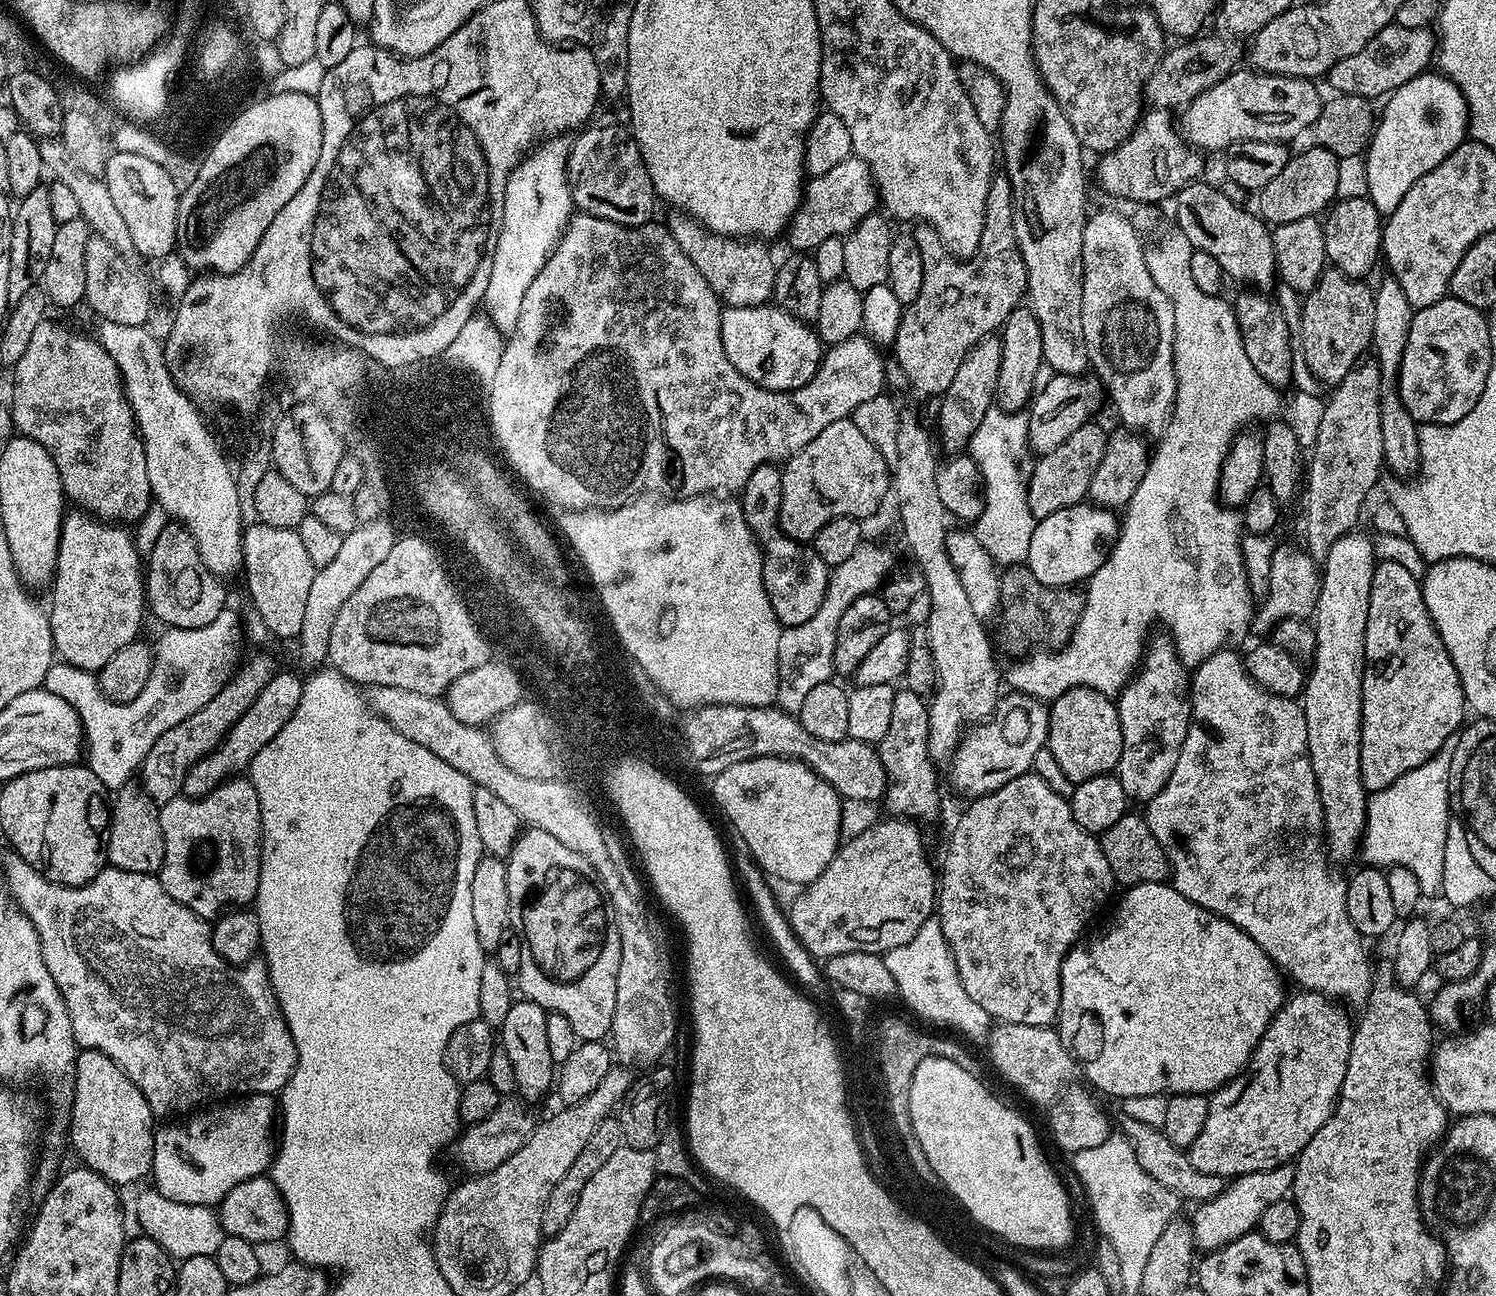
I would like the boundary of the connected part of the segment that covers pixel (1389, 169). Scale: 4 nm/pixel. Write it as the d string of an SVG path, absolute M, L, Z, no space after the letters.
M1436 70L1426 71L1418 78L1406 82L1406 86L1387 97L1385 104L1388 105L1385 106L1384 112L1382 108L1376 133L1368 143L1365 166L1368 178L1367 197L1374 202L1381 217L1387 218L1394 210L1398 210L1399 204L1410 194L1411 187L1416 182L1437 168L1459 144L1465 143L1470 132L1470 111L1460 87L1449 76Z

